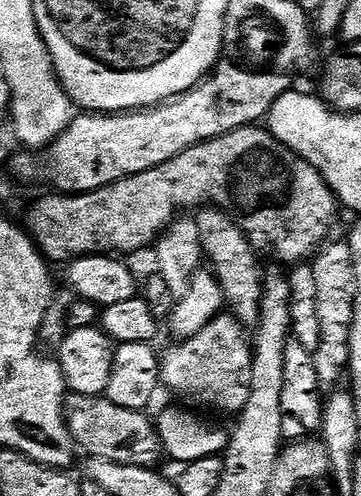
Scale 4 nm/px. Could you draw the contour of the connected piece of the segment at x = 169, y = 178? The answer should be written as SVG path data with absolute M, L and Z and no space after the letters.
M259 124L244 125L226 135L215 137L212 141L206 141L203 145L188 149L165 165L133 177L123 177L113 185L95 189L93 193L44 197L41 201L34 202L28 213L27 232L40 252L52 263L68 263L78 257L100 255L105 251L132 253L135 249L146 248L148 244L149 248L172 224L177 216L176 209L196 211L211 203L235 214L252 248L261 254L269 253L280 261L292 261L291 263L307 262L329 240L328 232L336 221L336 209L338 210L336 194L306 158L285 147L267 128L260 128L264 127Z

